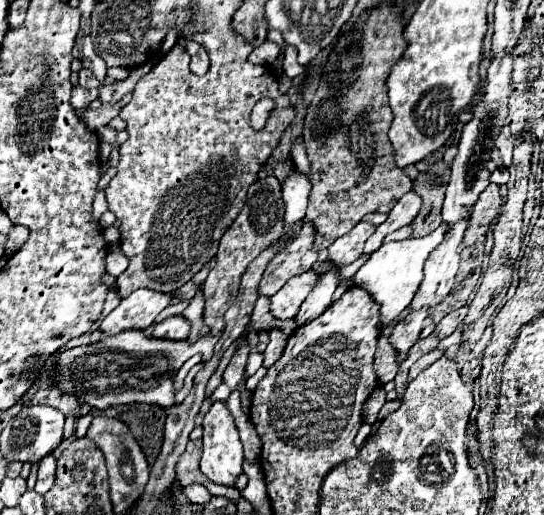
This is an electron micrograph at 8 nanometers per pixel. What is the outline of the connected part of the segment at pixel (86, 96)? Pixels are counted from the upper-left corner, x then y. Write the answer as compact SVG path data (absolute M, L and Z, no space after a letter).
M77 85L77 87L73 87L73 91L71 91L71 105L73 105L77 111L87 109L87 105L97 99L97 95L99 95L97 89L83 89L81 85Z

